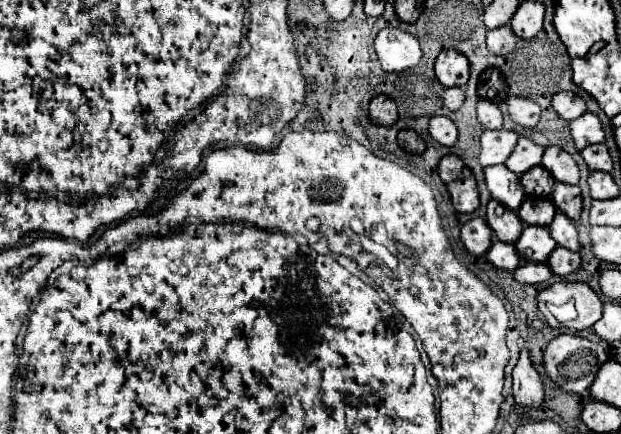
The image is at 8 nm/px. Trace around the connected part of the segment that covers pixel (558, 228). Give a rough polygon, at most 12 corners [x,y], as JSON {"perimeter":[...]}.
{"perimeter":[[560,212],[548,226],[558,246],[580,250],[578,226]]}

